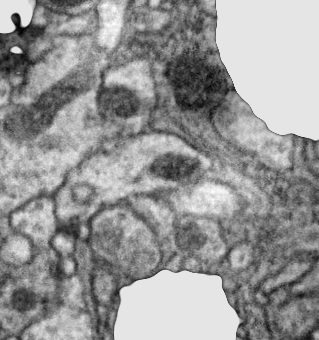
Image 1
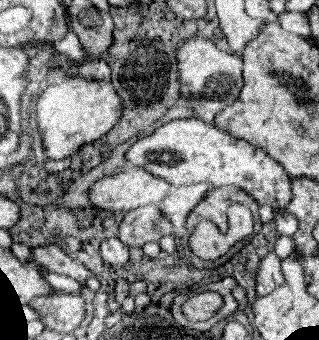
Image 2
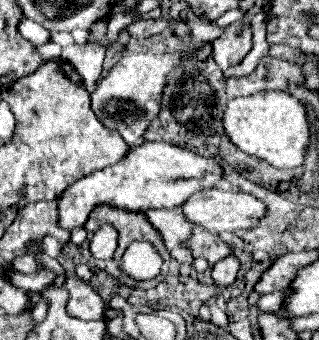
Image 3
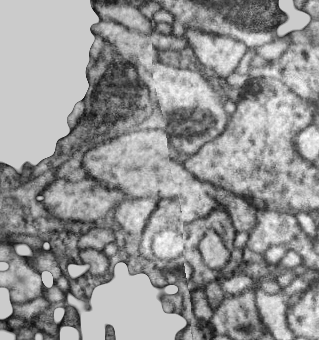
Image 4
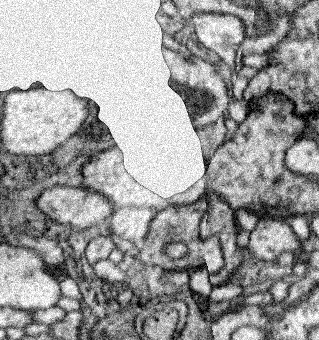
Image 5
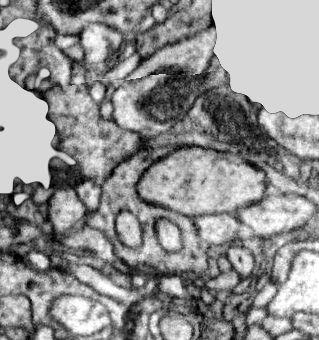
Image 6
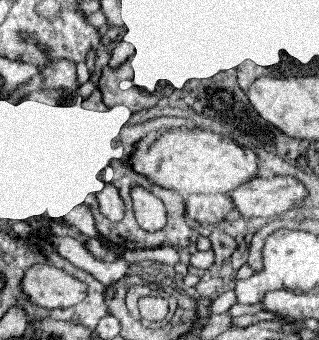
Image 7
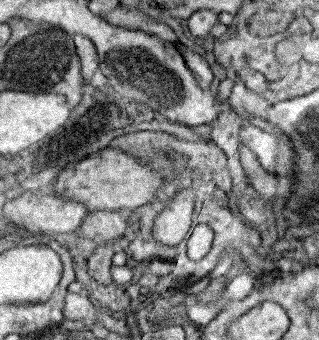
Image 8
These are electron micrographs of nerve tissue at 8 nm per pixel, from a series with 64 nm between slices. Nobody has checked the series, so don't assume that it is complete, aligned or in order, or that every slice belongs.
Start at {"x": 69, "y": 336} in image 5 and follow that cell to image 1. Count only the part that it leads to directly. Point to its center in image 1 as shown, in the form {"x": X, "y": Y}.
{"x": 297, "y": 318}

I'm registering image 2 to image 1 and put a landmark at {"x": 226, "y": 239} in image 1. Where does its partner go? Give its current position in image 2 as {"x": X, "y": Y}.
{"x": 123, "y": 228}

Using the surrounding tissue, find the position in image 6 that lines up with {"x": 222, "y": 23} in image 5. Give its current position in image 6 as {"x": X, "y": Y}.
{"x": 92, "y": 31}

